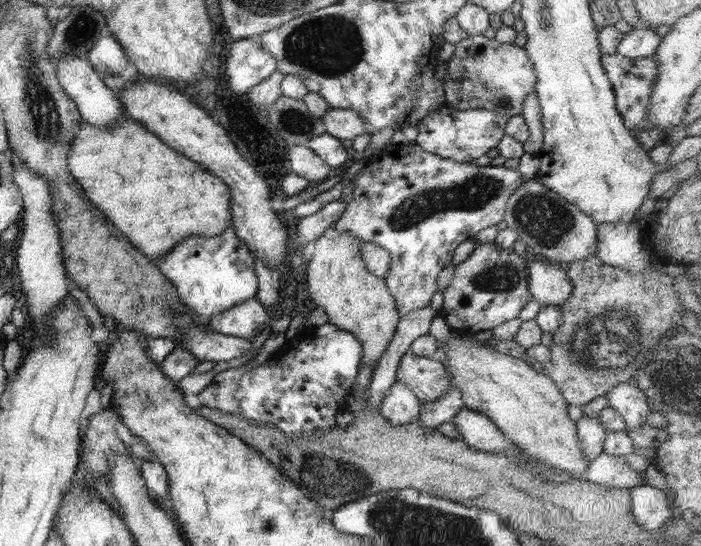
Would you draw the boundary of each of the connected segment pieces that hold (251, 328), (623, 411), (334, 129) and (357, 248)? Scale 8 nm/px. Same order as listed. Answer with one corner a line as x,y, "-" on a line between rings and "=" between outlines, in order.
258,298
244,300
244,303
209,319
211,330
245,338
249,341
258,336
272,322
272,314
266,310
=
624,382
616,384
603,398
607,398
606,406
614,408
625,420
627,430
632,430
646,423
646,416
651,413
646,395
638,387
=
332,108
321,116
325,132
342,140
353,140
369,132
367,122
356,112
345,108
=
329,229
314,242
315,251
301,272
307,279
309,296
324,308
328,322
351,332
362,343
361,364
373,366
386,350
399,323
399,312
385,279
371,273
361,255
362,241
350,232

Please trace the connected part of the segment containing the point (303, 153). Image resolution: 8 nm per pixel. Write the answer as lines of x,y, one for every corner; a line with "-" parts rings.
302,144
290,145
288,159
292,174
298,174
298,176
306,178
310,185
317,185
324,180
328,180
328,175
333,172
326,161
318,157
310,147
305,147

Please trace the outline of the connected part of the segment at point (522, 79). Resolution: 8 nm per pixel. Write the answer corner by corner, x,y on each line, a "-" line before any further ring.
468,35
464,40
455,44
455,50
449,60
445,78
442,80
445,94
445,104
457,109
486,109
496,111
498,114
511,117
521,114
526,97
530,92
535,92
537,74
530,57
524,47
515,43
502,44
496,39
490,39
484,35

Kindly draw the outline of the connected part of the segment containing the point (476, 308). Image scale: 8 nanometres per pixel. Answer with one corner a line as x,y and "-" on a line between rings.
495,242
477,243
472,254
455,266
454,277
443,290
444,304
437,316
441,316
452,330
462,334
492,330
502,323
514,320
526,306
526,302
532,298
528,292
526,260
514,251
500,248

